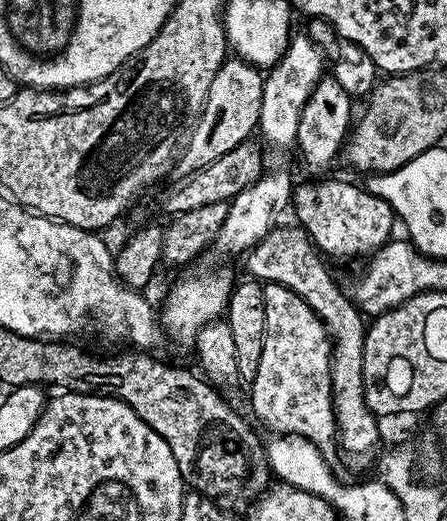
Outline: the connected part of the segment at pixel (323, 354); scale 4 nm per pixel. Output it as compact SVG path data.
M282 287L264 288L265 347L261 347L261 364L257 375L249 382L251 409L279 435L292 433L309 439L319 450L327 451L336 440L335 416L331 402L331 336L323 320L293 291Z

